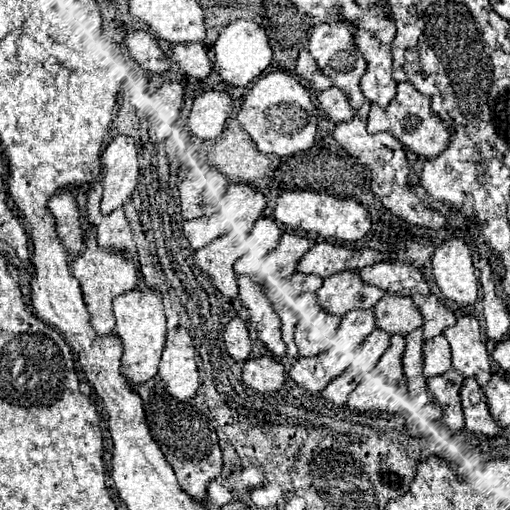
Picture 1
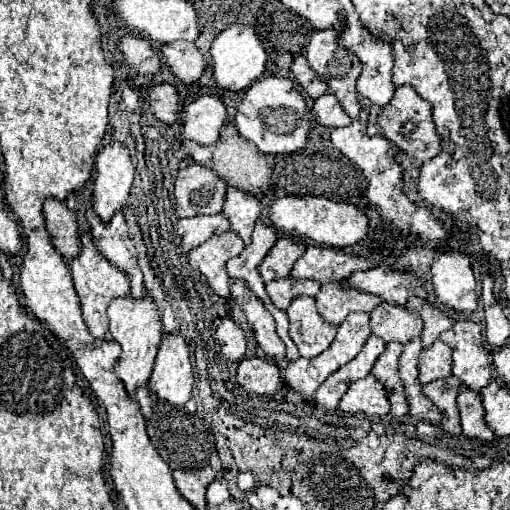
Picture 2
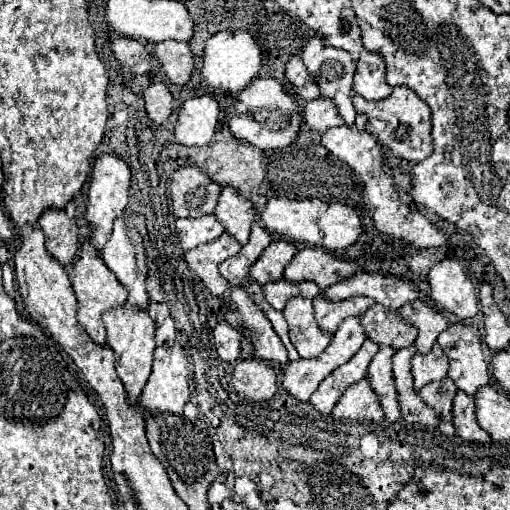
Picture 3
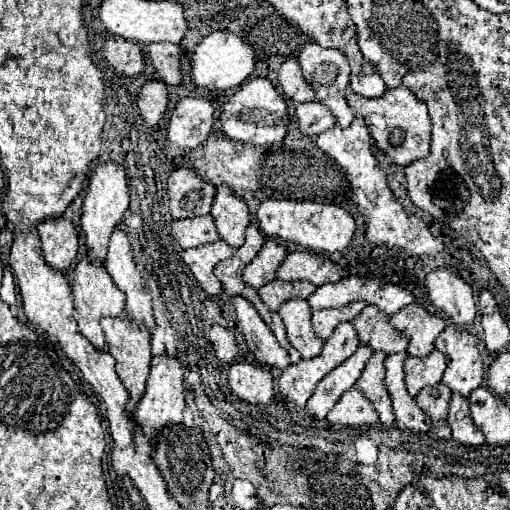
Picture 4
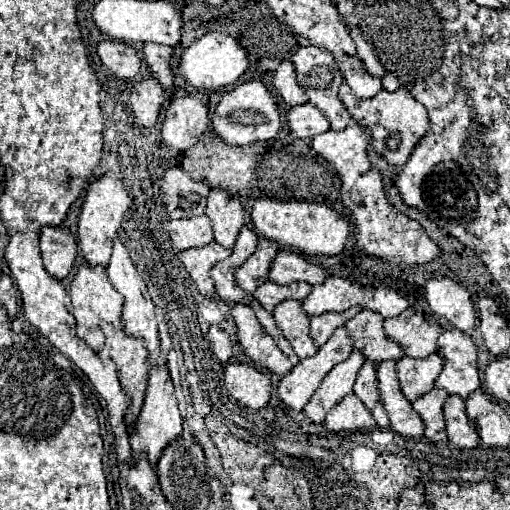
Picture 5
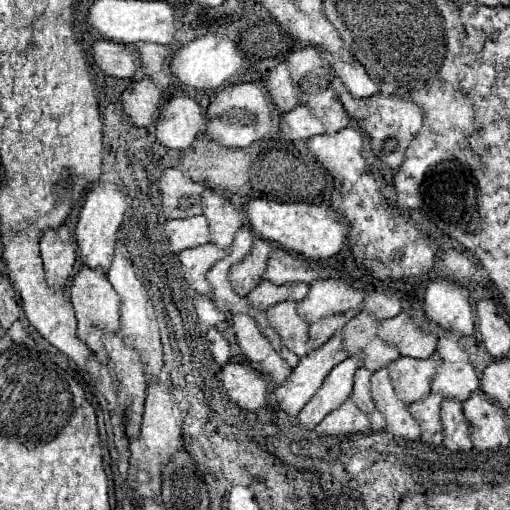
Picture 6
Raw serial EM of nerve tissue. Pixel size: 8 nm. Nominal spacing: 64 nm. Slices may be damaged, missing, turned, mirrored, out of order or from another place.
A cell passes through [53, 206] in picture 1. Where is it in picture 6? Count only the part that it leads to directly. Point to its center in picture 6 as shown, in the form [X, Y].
[58, 258]

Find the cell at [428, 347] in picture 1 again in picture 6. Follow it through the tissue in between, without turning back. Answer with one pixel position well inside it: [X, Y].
[411, 378]

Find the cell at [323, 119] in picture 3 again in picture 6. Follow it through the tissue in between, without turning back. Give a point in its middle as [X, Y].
[297, 125]

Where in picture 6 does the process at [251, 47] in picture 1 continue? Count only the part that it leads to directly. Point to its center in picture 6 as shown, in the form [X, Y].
[208, 62]

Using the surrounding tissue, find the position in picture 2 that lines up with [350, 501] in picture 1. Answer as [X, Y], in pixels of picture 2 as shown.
[348, 499]

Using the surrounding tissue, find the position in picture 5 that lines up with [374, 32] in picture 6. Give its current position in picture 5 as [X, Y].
[374, 32]

